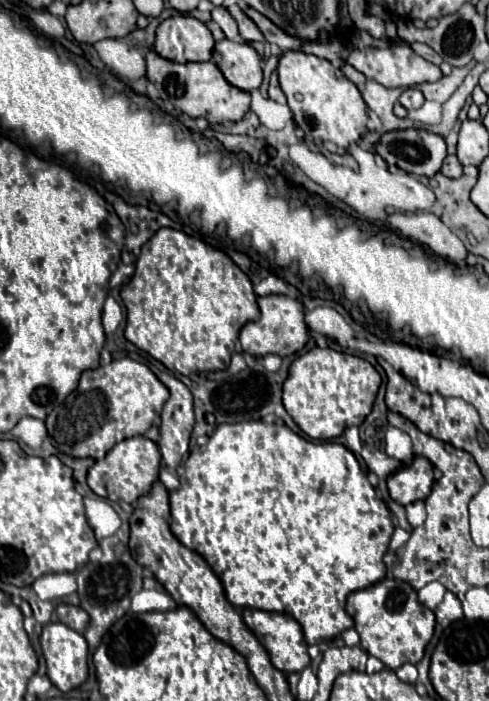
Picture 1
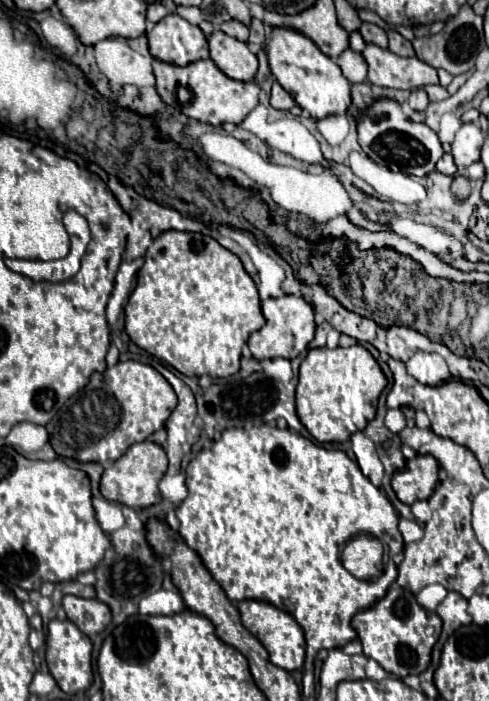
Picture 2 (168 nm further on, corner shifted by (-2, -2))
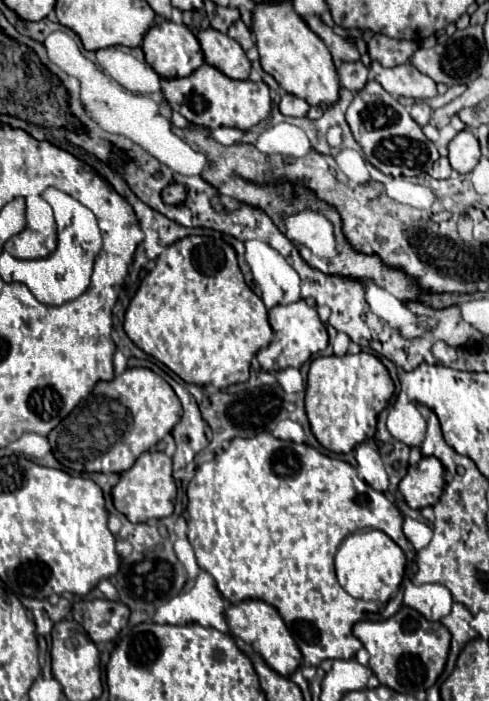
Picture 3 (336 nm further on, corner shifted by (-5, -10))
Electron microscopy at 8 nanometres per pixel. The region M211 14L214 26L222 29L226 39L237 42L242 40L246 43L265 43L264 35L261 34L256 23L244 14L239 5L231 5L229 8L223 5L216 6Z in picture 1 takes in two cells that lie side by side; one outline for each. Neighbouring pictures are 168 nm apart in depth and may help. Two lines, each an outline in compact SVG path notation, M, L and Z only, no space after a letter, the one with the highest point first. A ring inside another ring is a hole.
M231 5L228 10L229 14L232 14L232 17L236 20L239 28L240 40L245 41L246 43L265 43L264 35L261 34L261 31L258 29L258 26L256 26L256 23L252 22L252 20L248 18L247 14L244 14L244 11L240 9L239 5Z
M226 6L214 7L211 14L211 20L214 26L222 29L222 32L226 35L226 39L240 42L238 25L234 17L232 17L232 14L229 14Z

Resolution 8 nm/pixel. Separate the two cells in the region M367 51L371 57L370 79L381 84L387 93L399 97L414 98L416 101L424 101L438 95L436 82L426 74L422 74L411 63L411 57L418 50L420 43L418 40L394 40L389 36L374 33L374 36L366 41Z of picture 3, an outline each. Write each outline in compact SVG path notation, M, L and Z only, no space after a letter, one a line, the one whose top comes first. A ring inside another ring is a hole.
M374 33L374 36L366 43L371 59L377 60L386 68L411 62L412 55L421 47L418 40L394 40L394 38L378 33Z
M371 59L370 79L381 84L387 93L397 99L409 97L416 101L424 101L438 95L436 82L419 72L411 62L386 68L377 60Z

